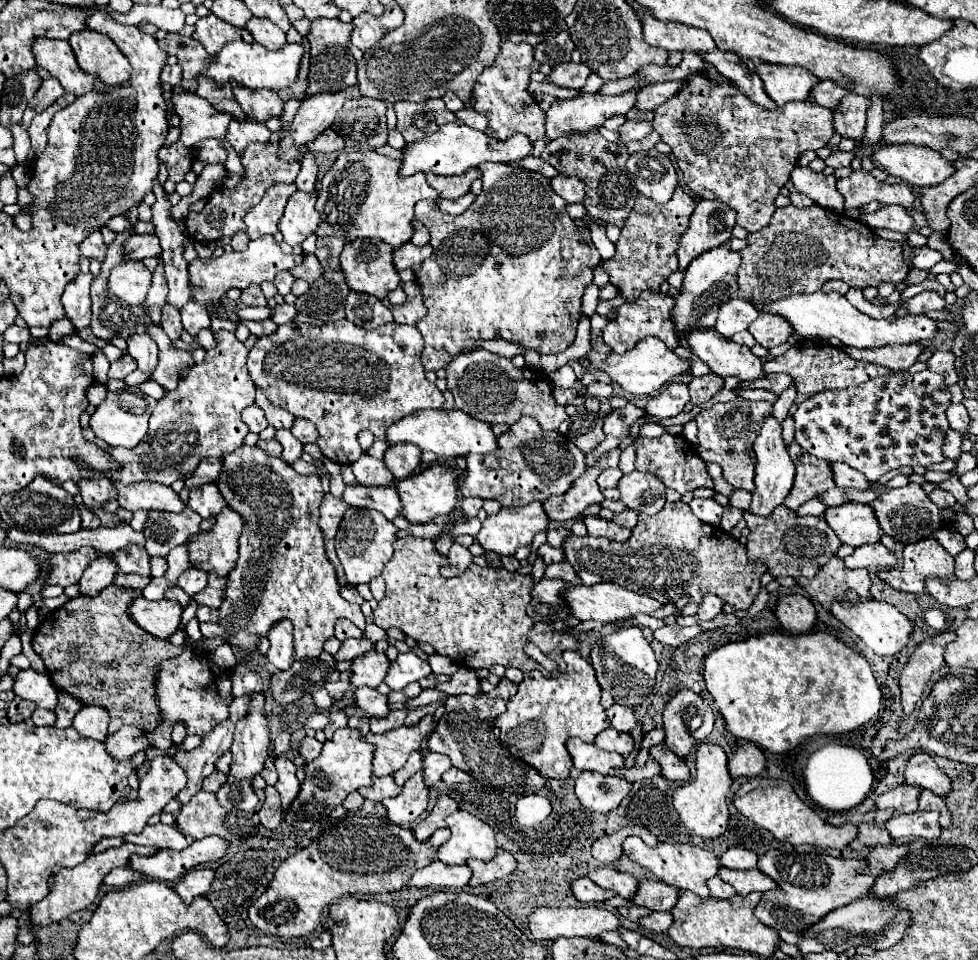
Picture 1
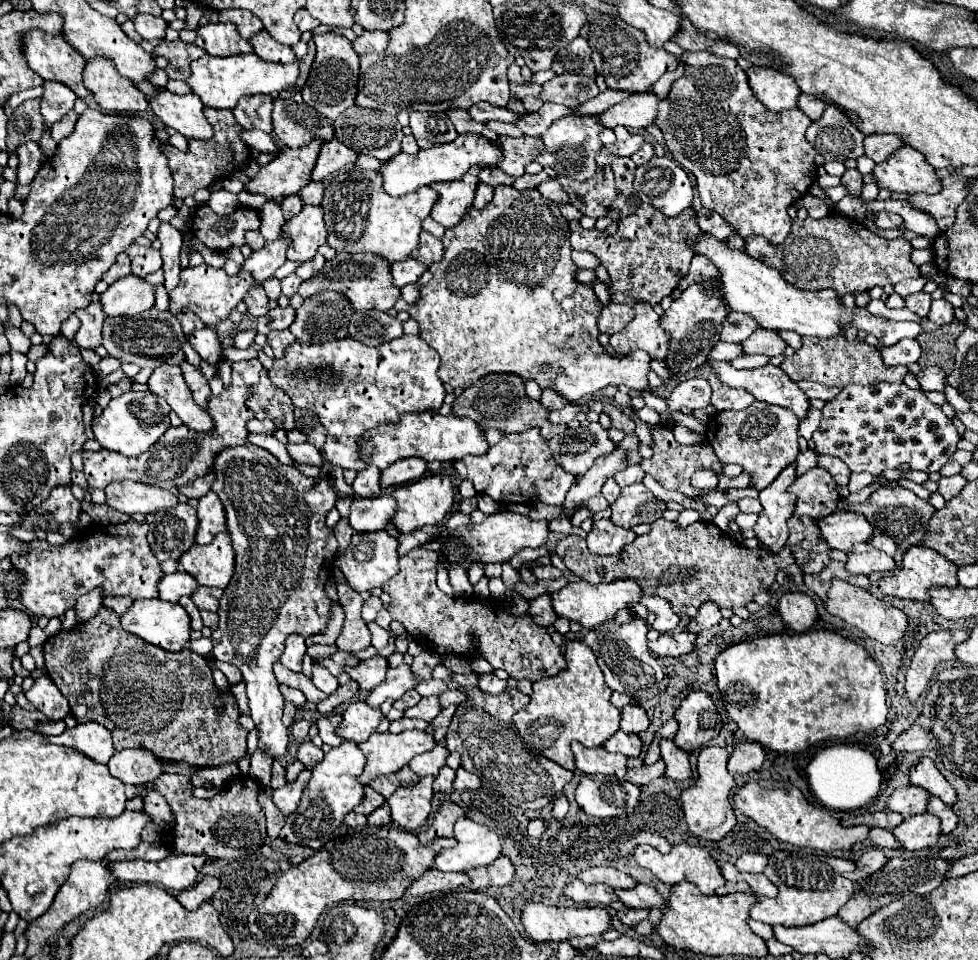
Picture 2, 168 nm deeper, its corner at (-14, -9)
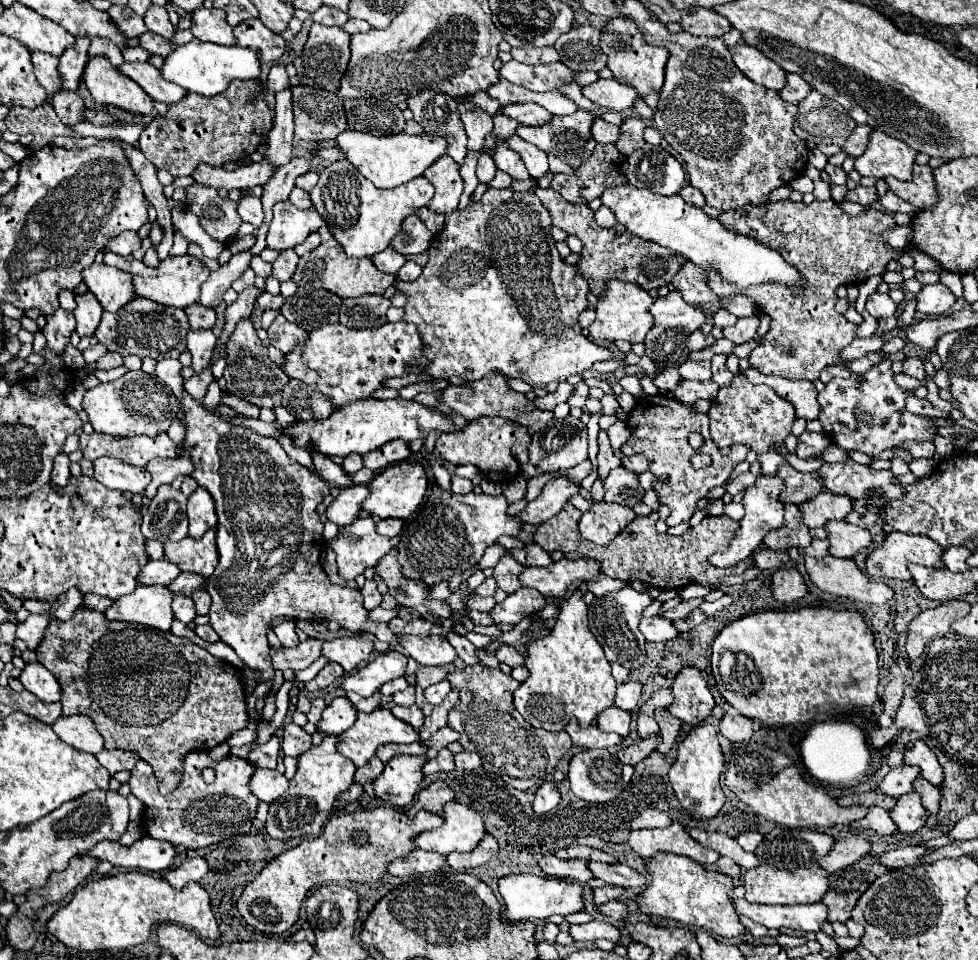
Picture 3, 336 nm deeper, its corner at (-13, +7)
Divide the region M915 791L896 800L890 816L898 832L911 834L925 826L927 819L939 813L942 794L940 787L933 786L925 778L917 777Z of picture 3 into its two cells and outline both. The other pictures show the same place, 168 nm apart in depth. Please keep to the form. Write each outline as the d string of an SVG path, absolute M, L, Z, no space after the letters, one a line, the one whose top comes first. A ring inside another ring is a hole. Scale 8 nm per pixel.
M917 777L914 782L915 791L918 795L921 795L923 806L927 808L931 816L939 813L940 803L942 800L942 794L940 787L933 786L925 778Z
M914 791L896 800L890 816L897 825L898 832L906 834L919 831L927 819L932 817L922 804L921 795Z

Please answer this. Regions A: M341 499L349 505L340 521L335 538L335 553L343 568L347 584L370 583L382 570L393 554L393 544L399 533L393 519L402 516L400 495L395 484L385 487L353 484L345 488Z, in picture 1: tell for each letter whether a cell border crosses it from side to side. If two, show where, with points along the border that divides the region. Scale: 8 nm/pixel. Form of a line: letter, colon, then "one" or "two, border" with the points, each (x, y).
A: two, border (349, 506), (377, 510), (391, 521)

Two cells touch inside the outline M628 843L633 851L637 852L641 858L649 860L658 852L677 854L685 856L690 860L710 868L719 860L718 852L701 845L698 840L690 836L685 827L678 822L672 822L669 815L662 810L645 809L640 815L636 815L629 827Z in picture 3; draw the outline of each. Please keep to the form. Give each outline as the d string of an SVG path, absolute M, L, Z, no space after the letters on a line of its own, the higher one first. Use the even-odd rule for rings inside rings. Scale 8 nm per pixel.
M645 809L640 815L636 815L631 821L629 831L642 829L662 829L671 826L672 820L669 815L662 810Z
M672 822L668 828L629 831L628 843L633 851L646 860L658 852L664 852L685 856L710 868L720 857L718 852L711 851L692 838L678 822Z

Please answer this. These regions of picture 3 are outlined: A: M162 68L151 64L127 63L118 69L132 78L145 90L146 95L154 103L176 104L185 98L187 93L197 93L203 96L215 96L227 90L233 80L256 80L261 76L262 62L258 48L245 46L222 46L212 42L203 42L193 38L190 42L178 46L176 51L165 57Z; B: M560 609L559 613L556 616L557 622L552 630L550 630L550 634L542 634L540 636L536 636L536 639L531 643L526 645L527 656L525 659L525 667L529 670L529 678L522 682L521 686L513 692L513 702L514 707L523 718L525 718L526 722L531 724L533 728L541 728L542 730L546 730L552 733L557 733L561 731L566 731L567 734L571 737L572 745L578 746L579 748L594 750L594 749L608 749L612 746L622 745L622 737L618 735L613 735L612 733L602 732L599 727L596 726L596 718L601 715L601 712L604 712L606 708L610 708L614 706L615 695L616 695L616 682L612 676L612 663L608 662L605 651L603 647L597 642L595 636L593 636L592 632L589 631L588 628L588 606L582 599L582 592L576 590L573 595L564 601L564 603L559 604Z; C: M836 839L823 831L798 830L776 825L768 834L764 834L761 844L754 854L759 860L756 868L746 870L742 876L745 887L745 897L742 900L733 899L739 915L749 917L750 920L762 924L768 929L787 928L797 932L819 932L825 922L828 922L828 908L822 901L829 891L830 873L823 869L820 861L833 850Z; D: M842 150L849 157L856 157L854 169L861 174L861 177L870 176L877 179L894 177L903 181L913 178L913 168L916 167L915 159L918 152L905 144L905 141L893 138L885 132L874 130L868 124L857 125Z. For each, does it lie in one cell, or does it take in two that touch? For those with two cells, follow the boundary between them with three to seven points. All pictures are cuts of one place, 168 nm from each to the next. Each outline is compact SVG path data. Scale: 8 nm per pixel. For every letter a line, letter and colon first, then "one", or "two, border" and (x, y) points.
A: two, border (160, 68), (160, 73), (163, 76), (183, 87), (188, 92)
B: two, border (595, 723), (590, 723), (584, 727), (572, 718), (564, 727), (565, 730)
C: two, border (744, 899), (754, 903), (784, 905), (821, 901)
D: two, border (873, 128), (865, 149), (856, 157)

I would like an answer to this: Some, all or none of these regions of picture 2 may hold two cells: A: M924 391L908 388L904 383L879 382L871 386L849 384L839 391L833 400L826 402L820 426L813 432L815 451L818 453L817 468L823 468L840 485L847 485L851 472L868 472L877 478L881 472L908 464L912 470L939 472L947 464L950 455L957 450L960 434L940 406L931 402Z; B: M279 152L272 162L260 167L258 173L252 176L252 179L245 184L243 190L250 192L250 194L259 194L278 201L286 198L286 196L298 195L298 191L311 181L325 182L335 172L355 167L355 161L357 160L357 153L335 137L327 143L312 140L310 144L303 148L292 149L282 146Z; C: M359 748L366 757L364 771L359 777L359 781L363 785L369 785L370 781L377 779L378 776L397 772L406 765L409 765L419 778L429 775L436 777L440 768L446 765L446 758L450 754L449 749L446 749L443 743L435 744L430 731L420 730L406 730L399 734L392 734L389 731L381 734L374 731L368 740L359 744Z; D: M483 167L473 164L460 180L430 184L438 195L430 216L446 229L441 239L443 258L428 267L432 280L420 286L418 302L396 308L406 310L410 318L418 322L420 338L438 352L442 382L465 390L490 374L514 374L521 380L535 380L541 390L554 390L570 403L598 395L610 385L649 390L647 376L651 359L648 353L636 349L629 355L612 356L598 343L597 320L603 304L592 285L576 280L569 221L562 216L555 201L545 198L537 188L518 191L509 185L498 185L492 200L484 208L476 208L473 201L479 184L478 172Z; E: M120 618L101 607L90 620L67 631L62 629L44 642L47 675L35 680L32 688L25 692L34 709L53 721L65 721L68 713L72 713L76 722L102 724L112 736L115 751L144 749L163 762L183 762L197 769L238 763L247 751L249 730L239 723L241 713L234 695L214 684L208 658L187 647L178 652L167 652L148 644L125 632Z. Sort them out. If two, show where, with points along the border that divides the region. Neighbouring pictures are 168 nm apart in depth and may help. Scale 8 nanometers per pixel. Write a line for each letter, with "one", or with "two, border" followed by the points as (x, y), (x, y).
A: two, border (819, 455), (833, 455), (851, 471)
B: two, border (323, 143), (317, 151), (317, 157), (309, 175), (311, 180)
C: two, border (435, 744), (428, 750), (417, 754), (409, 764)
D: two, border (473, 205), (457, 223), (446, 229)
E: two, border (47, 675), (67, 700), (70, 712)

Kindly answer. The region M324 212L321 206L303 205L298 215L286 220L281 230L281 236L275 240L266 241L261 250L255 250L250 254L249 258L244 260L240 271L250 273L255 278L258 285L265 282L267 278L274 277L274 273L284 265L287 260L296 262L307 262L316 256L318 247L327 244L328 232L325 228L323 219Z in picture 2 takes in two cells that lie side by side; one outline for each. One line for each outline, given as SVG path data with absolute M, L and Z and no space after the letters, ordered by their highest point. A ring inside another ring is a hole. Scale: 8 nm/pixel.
M303 205L298 215L285 221L281 237L290 241L287 260L307 262L316 256L318 247L327 244L328 232L323 217L321 206Z
M284 237L266 241L261 250L255 250L249 258L244 260L240 271L250 273L258 285L265 282L267 278L274 277L274 273L287 261L286 250L290 241Z

